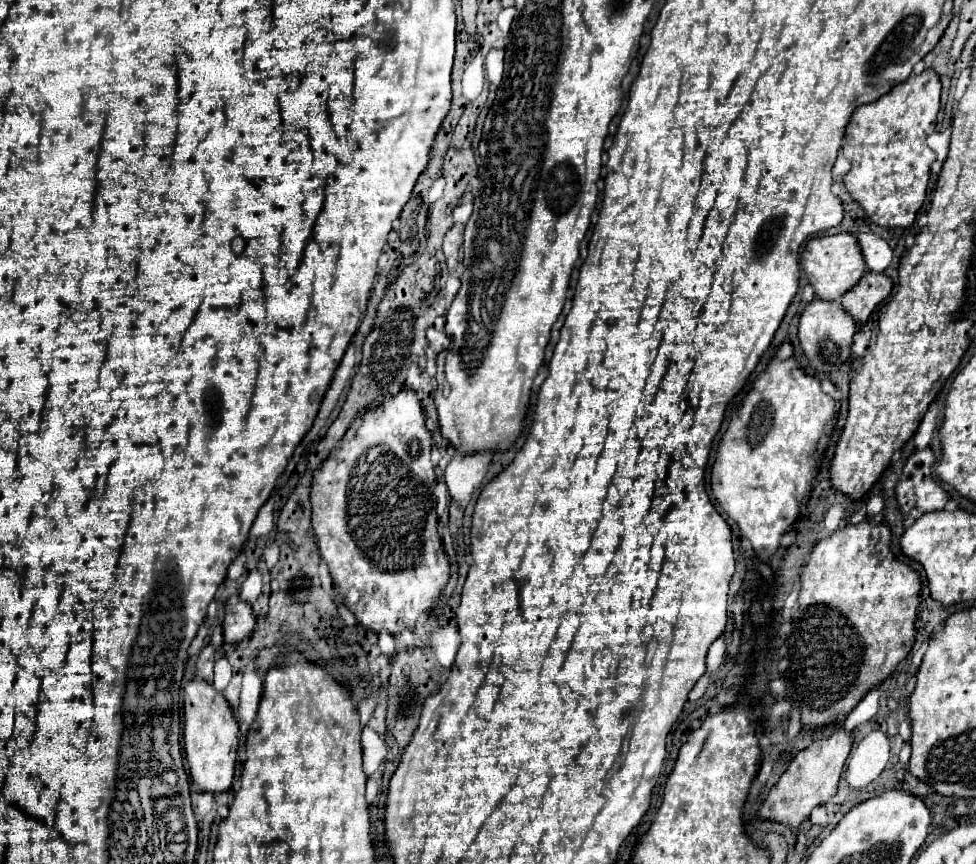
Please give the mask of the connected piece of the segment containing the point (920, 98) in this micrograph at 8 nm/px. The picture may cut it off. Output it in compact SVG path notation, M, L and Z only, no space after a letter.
M923 70L917 76L909 76L903 84L895 86L889 94L881 96L877 102L859 106L847 126L847 142L843 146L845 158L851 162L851 170L843 176L843 184L851 198L867 212L871 222L889 228L909 228L915 222L917 210L923 206L927 196L927 184L931 174L931 164L935 162L935 152L927 146L927 136L935 132L935 120L939 112L941 82L937 72Z

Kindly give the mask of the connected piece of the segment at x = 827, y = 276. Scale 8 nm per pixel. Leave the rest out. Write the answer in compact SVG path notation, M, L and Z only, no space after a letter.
M847 232L833 236L825 234L809 240L801 254L801 266L807 274L809 284L815 290L815 296L819 300L831 300L831 302L841 300L841 296L849 292L865 272L865 262L861 260L861 248L857 248L857 240L853 240L853 236Z

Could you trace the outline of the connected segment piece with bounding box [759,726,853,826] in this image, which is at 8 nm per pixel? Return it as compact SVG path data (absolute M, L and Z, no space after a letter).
M837 726L831 736L811 742L805 750L801 750L791 760L789 768L779 778L779 782L771 788L767 800L763 802L763 806L759 810L759 818L777 820L777 822L783 822L789 826L799 826L811 814L811 810L815 806L829 802L829 798L837 792L851 744L853 744L853 732L845 730L843 726Z

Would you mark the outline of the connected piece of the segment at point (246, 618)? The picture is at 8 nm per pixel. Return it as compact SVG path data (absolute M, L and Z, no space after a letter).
M237 602L237 604L227 606L227 610L225 610L225 622L223 622L225 644L239 644L245 638L249 638L253 634L255 622L257 620L255 620L249 604Z

